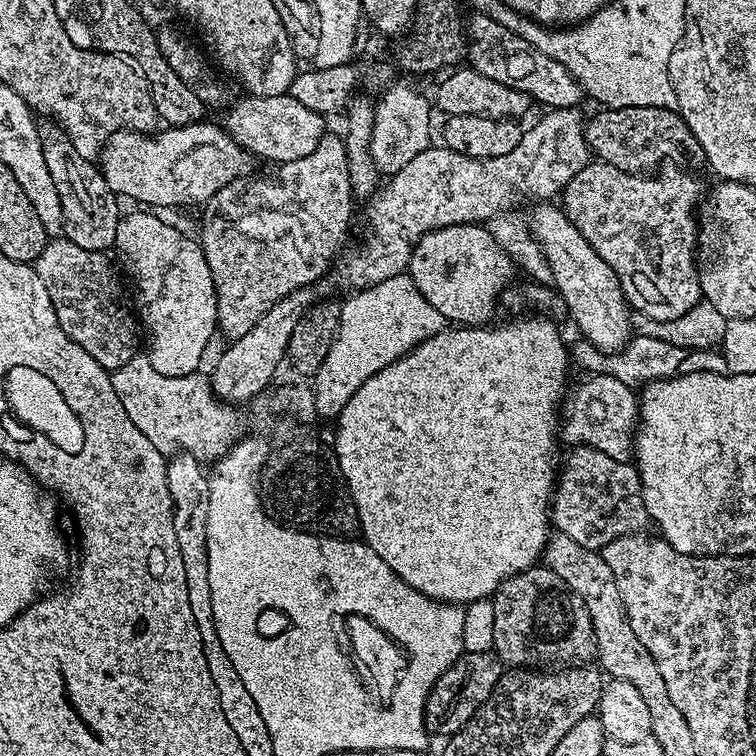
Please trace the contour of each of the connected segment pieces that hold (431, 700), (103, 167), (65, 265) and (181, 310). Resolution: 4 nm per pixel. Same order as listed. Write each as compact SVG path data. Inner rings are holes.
M491 650L482 653L470 653L465 651L452 663L447 673L441 676L439 684L430 690L428 701L424 703L425 728L432 734L436 735L437 732L441 738L453 736L458 730L462 730L462 726L466 726L466 722L470 722L470 718L474 718L474 714L490 698L494 686L500 681L505 671L505 665L501 664L500 658L496 655L495 651Z
M208 123L187 124L181 128L168 126L163 129L165 132L160 130L155 134L127 130L115 132L108 143L104 145L98 157L98 167L109 184L110 190L117 197L129 196L130 199L140 203L137 205L151 206L156 210L172 208L175 204L200 204L199 206L204 206L211 201L208 200L211 196L212 199L219 197L220 191L227 184L232 184L235 180L249 175L248 160L250 160L250 156L240 145L232 141L231 136L224 131L219 123Z
M52 238L34 267L50 293L50 302L54 302L54 314L58 314L62 330L66 330L68 337L78 342L94 362L113 370L126 366L141 351L142 332L137 317L133 313L131 316L124 305L124 292L116 277L117 265L112 265L107 258L103 252L84 250L68 239Z
M136 210L136 211L140 212L132 212L129 214L129 216L127 213L127 215L125 215L123 219L121 219L120 225L117 228L117 238L116 238L116 243L114 245L114 252L117 252L117 254L120 255L121 261L119 260L119 263L122 265L122 268L123 268L122 263L124 263L124 268L126 271L128 271L129 278L132 279L134 283L136 283L136 300L138 303L140 303L140 312L138 311L138 320L139 323L142 325L143 331L146 333L146 355L148 356L150 362L153 364L156 371L158 371L160 374L170 375L170 376L190 375L191 372L197 371L197 369L201 367L201 365L199 365L200 359L203 358L204 351L207 350L208 343L210 343L212 340L212 335L215 337L218 332L216 326L216 315L218 314L218 302L216 301L216 287L214 286L214 278L210 274L210 266L208 265L208 263L206 262L206 258L204 257L204 249L200 247L199 243L197 243L197 241L193 239L193 237L191 240L191 238L188 237L186 233L179 232L179 230L176 229L175 226L172 224L167 224L167 222L164 221L162 217L160 217L163 215L157 214L155 211L152 210Z

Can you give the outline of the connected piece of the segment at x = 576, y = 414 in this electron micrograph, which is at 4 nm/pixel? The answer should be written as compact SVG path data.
M595 373L567 391L560 407L560 438L570 446L598 449L616 461L628 460L639 427L639 397L635 389L613 375Z

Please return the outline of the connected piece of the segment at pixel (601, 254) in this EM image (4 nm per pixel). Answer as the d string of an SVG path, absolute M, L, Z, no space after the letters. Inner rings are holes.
M590 162L570 178L562 191L565 214L578 228L578 234L598 250L598 258L610 266L628 299L629 309L658 322L682 318L702 300L698 271L698 201L702 191L699 178L688 172L691 171L680 166L668 166L655 173L656 180L651 180L653 177L648 174L623 172L603 162Z

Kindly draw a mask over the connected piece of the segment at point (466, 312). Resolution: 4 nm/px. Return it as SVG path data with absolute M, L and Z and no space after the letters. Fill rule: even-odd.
M483 223L455 224L421 236L420 241L412 248L412 257L406 272L412 277L422 298L426 298L426 302L430 302L434 310L442 313L445 321L456 326L484 326L493 319L492 311L498 308L500 291L513 279L514 263Z

